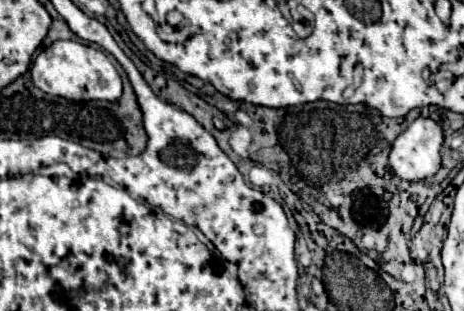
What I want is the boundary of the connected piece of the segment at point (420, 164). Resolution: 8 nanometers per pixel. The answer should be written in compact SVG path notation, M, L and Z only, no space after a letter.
M429 119L413 121L409 129L395 139L389 167L401 179L425 179L441 167L441 145L443 131L439 123Z

